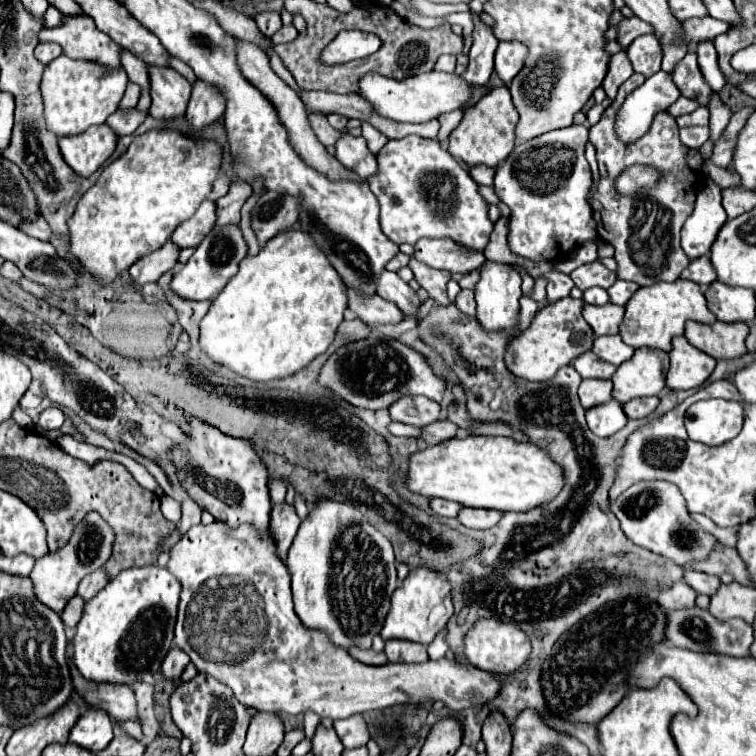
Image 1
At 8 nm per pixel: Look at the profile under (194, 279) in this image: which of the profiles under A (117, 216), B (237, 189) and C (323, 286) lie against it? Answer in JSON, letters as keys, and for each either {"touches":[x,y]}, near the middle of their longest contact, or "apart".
{"A":"apart","B":{"touches":[226,225]},"C":{"touches":[230,280]}}

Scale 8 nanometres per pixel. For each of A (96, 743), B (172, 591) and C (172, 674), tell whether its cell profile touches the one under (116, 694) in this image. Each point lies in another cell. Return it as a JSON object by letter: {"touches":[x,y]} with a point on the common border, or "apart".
{"A":{"touches":[104,712]},"B":{"touches":[94,682]},"C":"apart"}

